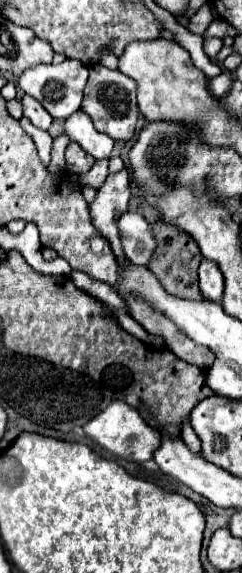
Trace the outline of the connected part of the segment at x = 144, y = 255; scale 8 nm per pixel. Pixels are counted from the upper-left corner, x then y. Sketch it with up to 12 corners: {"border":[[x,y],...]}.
{"border":[[139,212],[117,220],[129,262],[147,266],[157,248],[149,222]]}

